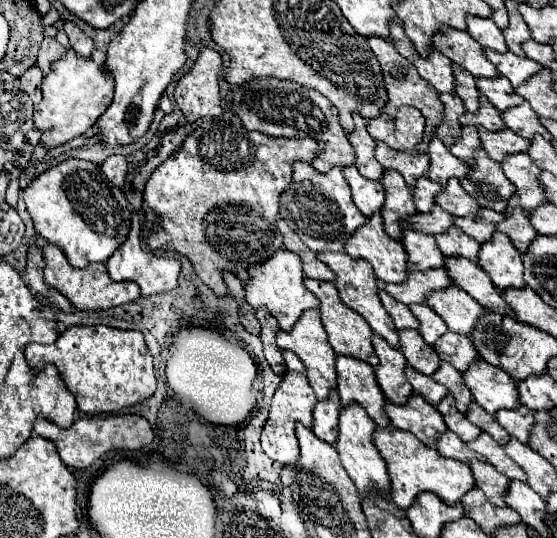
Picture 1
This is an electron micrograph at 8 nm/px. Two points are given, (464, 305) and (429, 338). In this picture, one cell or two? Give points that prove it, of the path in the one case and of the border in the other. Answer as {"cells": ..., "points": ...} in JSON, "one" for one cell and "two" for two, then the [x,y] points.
{"cells":"two","points":[[424,303],[444,320],[449,331]]}

